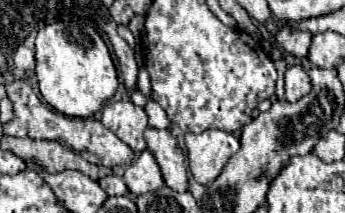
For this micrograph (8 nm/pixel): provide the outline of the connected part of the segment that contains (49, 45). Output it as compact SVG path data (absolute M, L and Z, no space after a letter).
M61 21L39 29L35 39L37 79L43 99L69 117L93 117L117 91L117 69L109 47L93 23L65 25Z

